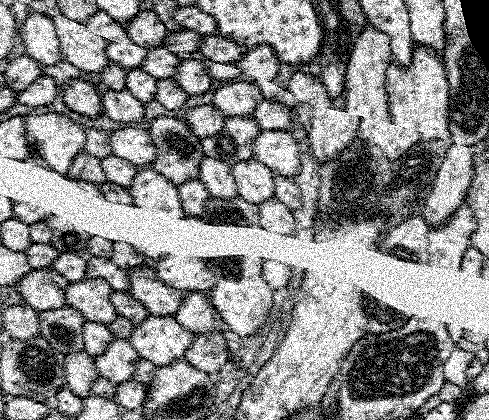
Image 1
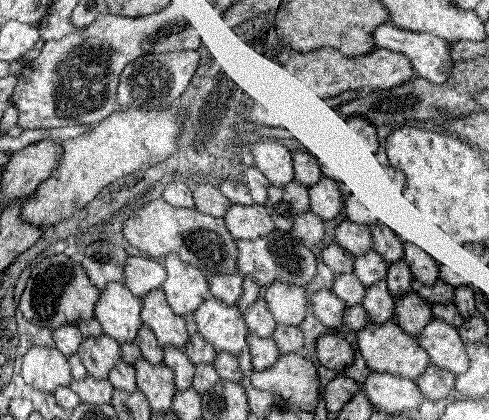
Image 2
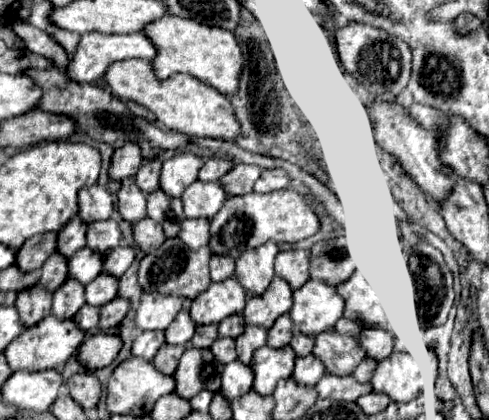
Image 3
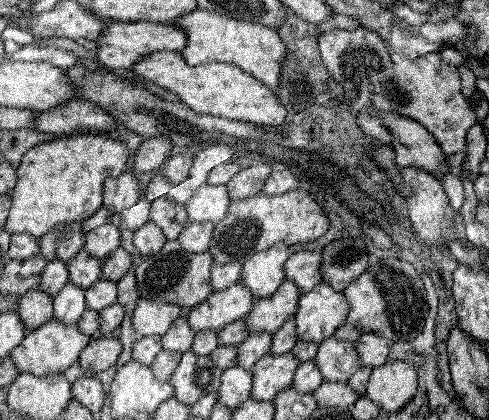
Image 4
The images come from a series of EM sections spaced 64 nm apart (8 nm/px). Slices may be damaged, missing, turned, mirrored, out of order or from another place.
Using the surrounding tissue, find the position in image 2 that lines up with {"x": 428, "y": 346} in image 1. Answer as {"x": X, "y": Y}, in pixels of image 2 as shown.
{"x": 101, "y": 41}

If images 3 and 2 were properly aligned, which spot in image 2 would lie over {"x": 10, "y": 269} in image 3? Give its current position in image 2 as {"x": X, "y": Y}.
{"x": 446, "y": 286}

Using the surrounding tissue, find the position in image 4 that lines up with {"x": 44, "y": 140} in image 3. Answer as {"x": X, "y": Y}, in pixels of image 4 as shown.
{"x": 69, "y": 129}

